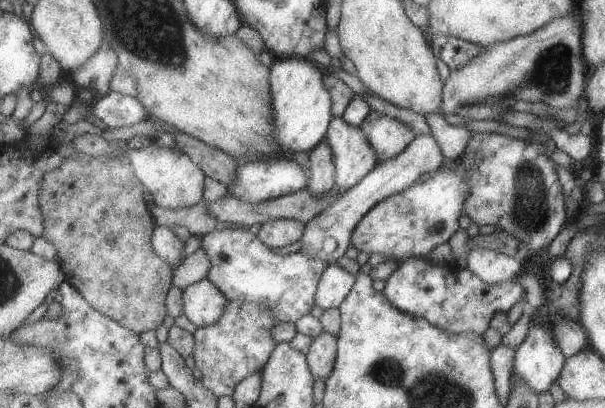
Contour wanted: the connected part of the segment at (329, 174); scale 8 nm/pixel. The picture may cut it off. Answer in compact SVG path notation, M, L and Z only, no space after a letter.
M324 141L318 144L309 155L310 158L310 192L314 198L324 198L332 192L336 185L336 164L332 146Z

